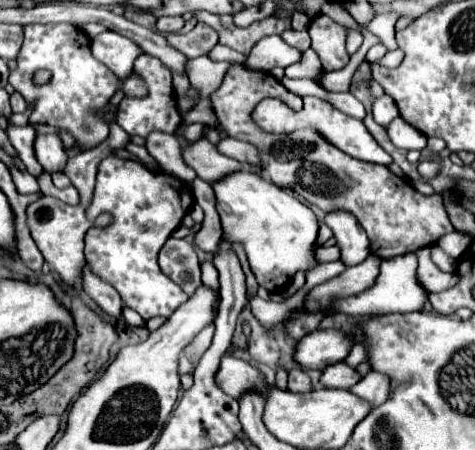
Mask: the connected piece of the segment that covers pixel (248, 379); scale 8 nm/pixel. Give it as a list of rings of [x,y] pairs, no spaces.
[[[233,356],[221,358],[219,370],[215,372],[215,382],[225,394],[233,398],[239,398],[243,390],[261,390],[265,394],[265,384],[257,366],[245,360],[237,360]]]

